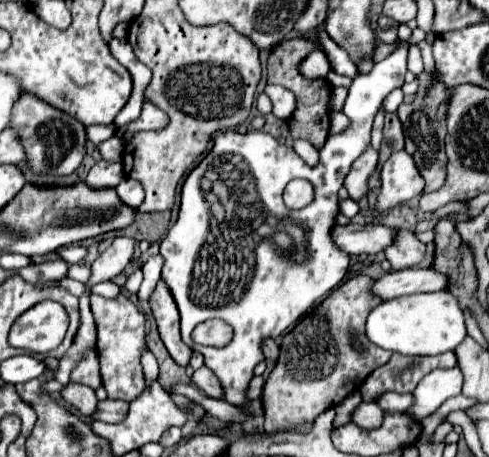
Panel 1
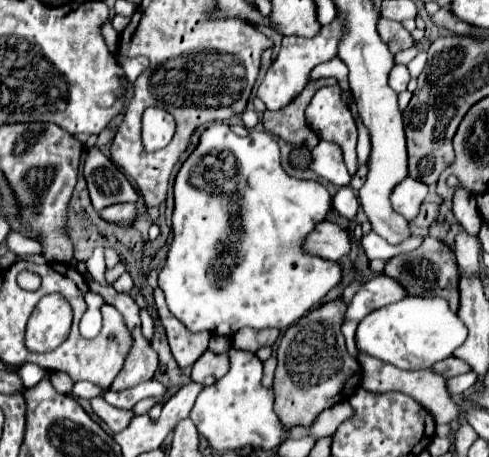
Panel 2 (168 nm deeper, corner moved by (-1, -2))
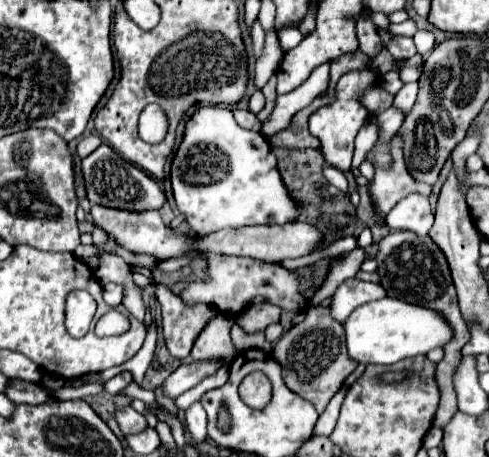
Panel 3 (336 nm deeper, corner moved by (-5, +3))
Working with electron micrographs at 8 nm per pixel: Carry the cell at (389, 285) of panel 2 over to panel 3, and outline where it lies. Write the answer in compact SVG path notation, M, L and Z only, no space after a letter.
M351 278L351 280L343 282L331 296L331 304L329 304L331 318L345 322L347 314L351 314L351 310L355 310L355 306L379 300L383 296L387 296L387 294L383 292L383 288L379 284Z

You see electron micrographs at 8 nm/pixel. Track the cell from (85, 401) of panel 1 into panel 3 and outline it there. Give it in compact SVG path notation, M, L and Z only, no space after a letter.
M131 406L117 410L117 422L123 434L139 434L147 428L147 420L143 414L135 412Z

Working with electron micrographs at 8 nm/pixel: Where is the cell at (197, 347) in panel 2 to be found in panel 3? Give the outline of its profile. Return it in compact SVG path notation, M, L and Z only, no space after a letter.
M157 284L155 288L157 288L157 300L161 304L163 336L167 350L175 358L185 358L189 356L191 346L199 336L199 330L203 330L207 320L215 316L215 310L207 304L187 306L169 288L161 284Z

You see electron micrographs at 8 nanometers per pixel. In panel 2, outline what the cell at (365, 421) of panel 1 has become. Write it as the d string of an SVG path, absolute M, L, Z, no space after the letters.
M343 401L343 403L339 403L339 405L335 405L335 407L329 407L327 411L323 411L323 413L311 423L311 427L295 425L295 427L291 429L289 439L301 437L301 435L303 435L303 437L305 437L305 435L325 437L325 435L329 435L329 433L335 433L335 429L337 429L343 421L351 419L353 415L355 415L353 407L351 407L347 401Z

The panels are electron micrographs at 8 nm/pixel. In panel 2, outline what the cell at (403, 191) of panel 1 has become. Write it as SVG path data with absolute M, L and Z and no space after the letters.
M407 175L403 179L403 183L393 187L389 199L391 199L393 211L403 215L407 221L411 221L417 215L419 205L423 203L425 195L427 195L427 185L421 181L415 181L413 177Z

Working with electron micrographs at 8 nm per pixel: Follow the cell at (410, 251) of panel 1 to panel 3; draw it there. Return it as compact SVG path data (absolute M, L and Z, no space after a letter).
M393 136L391 140L391 154L391 170L375 170L375 180L369 186L369 192L375 198L381 214L387 214L407 194L431 194L431 186L415 182L411 174L407 174L407 168L403 166L403 154L399 154L399 136Z

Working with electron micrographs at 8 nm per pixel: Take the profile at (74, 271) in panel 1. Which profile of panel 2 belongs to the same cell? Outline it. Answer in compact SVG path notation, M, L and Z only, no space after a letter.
M125 272L113 284L117 292L129 294L134 286L133 279Z

